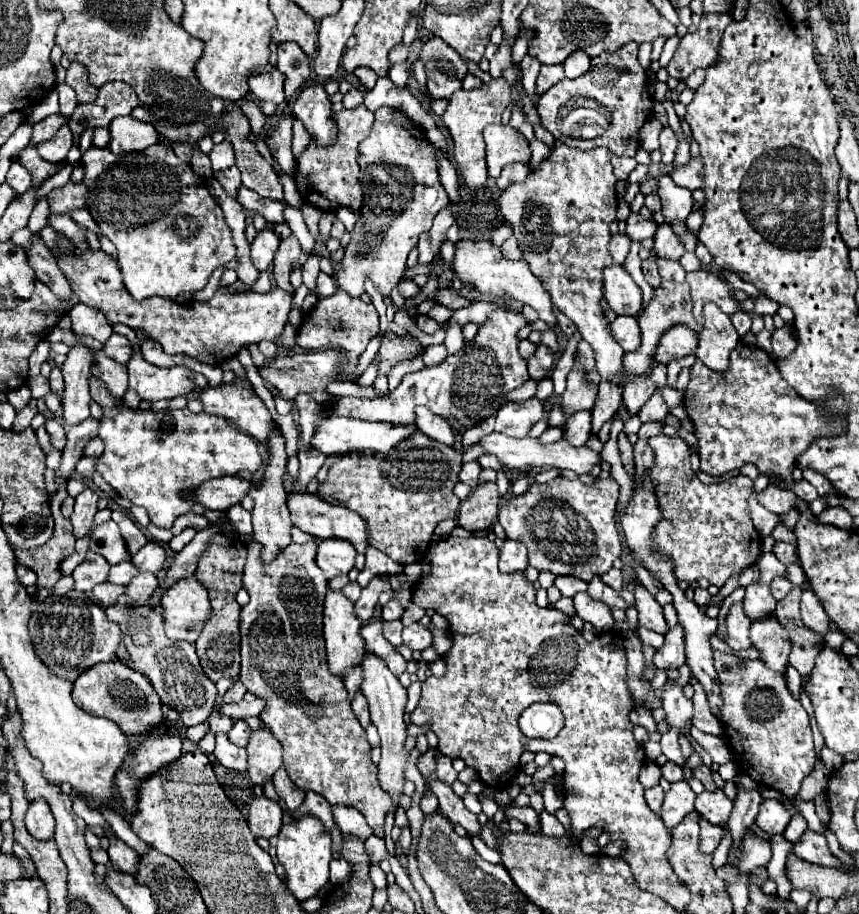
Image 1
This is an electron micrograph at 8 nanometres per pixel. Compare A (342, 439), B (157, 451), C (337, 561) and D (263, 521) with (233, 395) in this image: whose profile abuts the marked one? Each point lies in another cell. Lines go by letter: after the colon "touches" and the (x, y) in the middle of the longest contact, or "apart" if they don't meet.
A: apart
B: touches (233, 424)
C: apart
D: touches (269, 436)

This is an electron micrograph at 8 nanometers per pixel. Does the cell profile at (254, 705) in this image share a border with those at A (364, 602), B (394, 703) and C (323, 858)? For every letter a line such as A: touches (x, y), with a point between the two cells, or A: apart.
A: apart
B: apart
C: apart

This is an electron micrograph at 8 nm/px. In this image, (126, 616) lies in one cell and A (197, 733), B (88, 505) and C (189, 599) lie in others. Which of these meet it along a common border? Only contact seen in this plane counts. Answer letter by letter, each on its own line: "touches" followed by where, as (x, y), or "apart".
A: touches (195, 725)
B: apart
C: touches (165, 631)

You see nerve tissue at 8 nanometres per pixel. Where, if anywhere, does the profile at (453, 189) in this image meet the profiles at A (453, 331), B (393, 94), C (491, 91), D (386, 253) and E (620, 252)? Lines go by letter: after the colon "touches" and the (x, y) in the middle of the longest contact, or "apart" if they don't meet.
A: apart
B: touches (442, 153)
C: touches (457, 171)
D: touches (440, 178)
E: apart

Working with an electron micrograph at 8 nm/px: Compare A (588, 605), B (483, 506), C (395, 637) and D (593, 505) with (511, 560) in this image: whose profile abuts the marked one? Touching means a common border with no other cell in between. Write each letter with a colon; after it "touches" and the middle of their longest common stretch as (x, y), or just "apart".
A: apart
B: apart
C: apart
D: touches (525, 548)

